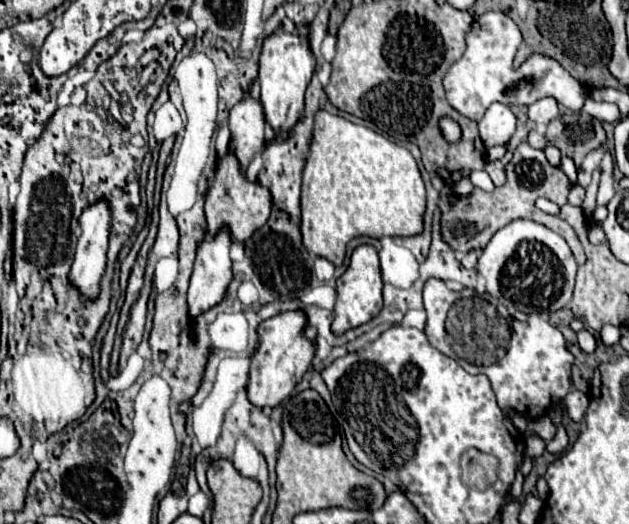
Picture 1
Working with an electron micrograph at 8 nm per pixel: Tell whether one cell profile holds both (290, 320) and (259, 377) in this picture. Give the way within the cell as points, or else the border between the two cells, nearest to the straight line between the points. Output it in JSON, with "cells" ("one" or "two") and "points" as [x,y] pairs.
{"cells":"one","points":[[278,350]]}

